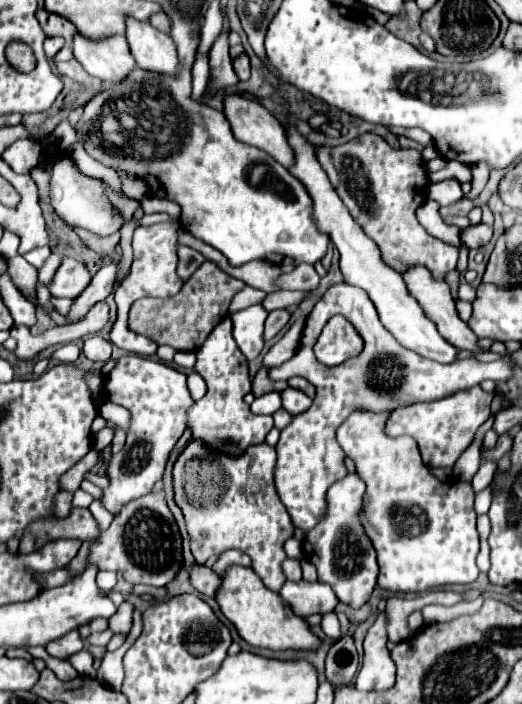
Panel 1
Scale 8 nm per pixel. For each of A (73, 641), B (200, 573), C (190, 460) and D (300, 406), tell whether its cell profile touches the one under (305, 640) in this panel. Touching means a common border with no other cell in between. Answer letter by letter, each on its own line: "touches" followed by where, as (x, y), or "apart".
A: apart
B: touches (218, 586)
C: touches (262, 581)
D: apart

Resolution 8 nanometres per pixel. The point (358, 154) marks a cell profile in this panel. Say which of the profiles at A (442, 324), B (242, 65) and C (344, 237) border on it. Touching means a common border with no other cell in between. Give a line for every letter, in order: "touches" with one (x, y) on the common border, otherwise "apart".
A: touches (426, 267)
B: apart
C: touches (352, 215)

